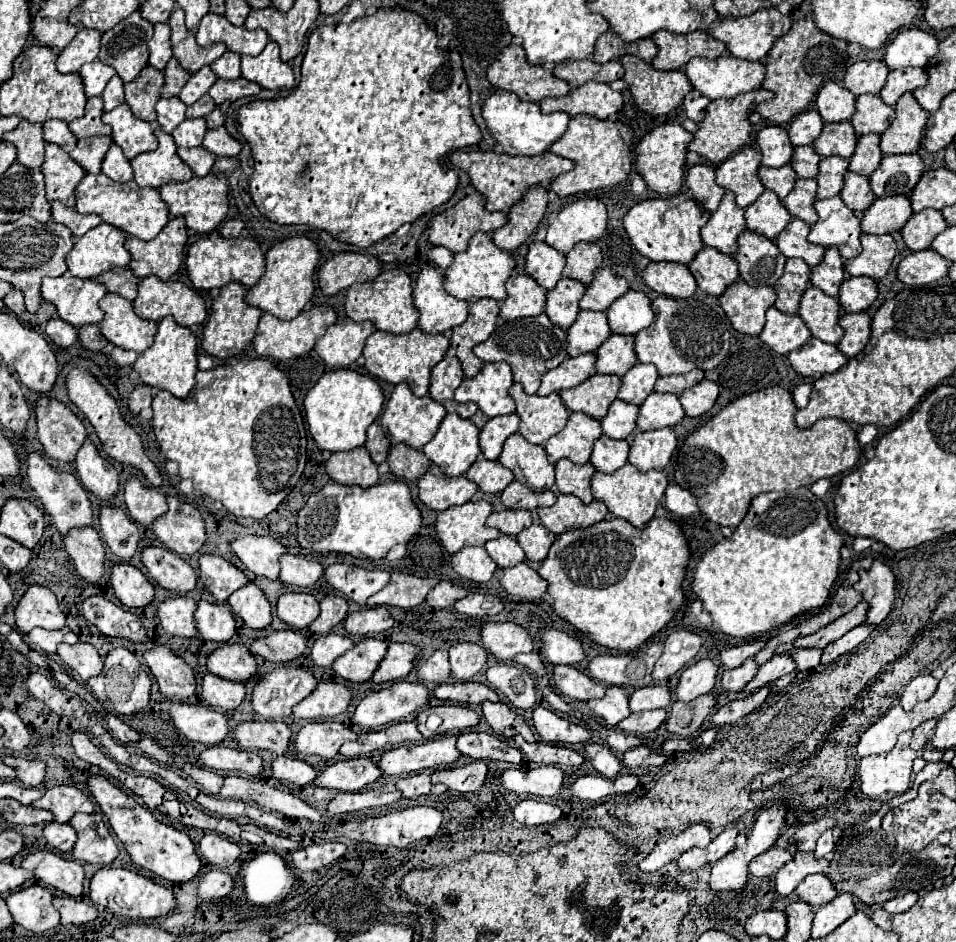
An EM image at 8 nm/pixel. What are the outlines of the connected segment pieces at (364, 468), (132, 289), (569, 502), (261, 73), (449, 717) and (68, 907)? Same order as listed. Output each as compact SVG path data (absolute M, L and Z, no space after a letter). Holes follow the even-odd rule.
M361 446L349 452L335 452L325 462L327 474L341 484L369 488L379 482L377 464L371 460L369 452Z
M113 268L101 276L97 276L97 282L105 284L107 292L115 292L121 294L127 300L135 300L137 298L137 286L139 286L139 278L133 274L131 268Z
M561 494L551 508L539 508L541 524L551 530L553 534L563 534L573 528L585 528L593 526L607 516L607 506L599 500L593 500L591 504L583 504L573 494Z
M273 40L259 56L241 58L241 74L269 90L295 86L295 74L291 66L279 58L279 44Z
M443 704L443 706L427 706L417 714L417 728L425 738L433 738L437 734L445 734L445 732L463 732L471 726L475 726L479 722L479 716L461 704ZM429 716L439 716L443 722L437 730L429 730L427 728L427 718Z
M55 896L53 906L61 914L61 924L87 924L97 918L97 908L79 898Z

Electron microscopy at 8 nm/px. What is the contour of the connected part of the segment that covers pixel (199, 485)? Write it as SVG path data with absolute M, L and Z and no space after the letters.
M267 358L239 362L237 366L201 370L197 372L193 394L189 394L185 400L173 398L167 390L161 390L155 394L151 406L155 412L151 420L155 436L161 442L167 458L179 464L179 476L191 478L195 490L201 490L213 500L221 500L223 506L235 516L251 516L259 520L271 514L287 498L303 474L307 460L305 422L291 394L285 372Z

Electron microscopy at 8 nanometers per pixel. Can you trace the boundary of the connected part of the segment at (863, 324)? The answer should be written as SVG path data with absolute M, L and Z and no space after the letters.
M867 312L843 314L839 318L839 324L845 330L845 336L837 346L845 356L853 358L867 346L871 338L871 316Z

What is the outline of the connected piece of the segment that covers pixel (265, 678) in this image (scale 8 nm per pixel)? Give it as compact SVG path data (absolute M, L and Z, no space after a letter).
M279 664L259 676L253 688L253 710L265 720L287 720L291 708L317 686L315 676L303 666Z

